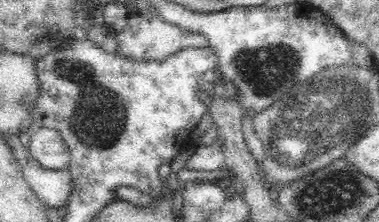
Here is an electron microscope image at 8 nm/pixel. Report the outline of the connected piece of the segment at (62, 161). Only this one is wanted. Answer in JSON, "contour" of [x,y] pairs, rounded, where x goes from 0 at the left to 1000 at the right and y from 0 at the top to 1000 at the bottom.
{"contour":[[[121,568],[82,599],[77,676],[111,752],[135,770],[177,770],[187,685],[148,586]]]}

